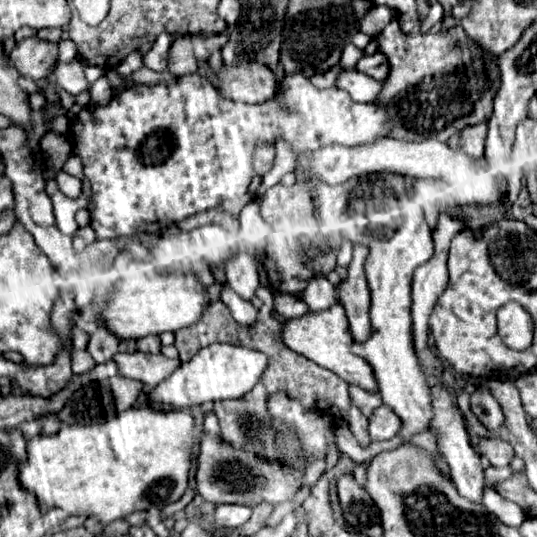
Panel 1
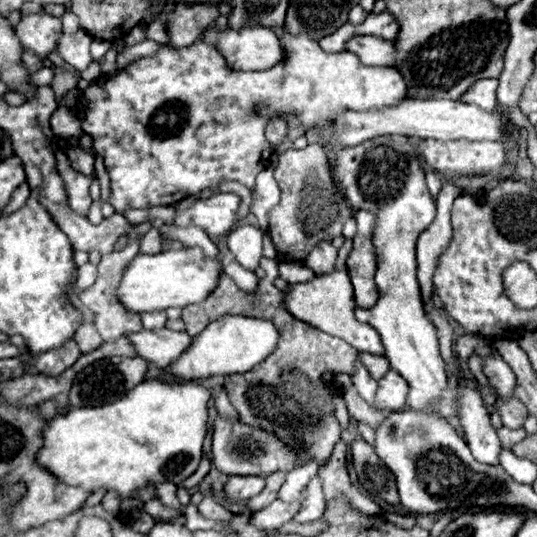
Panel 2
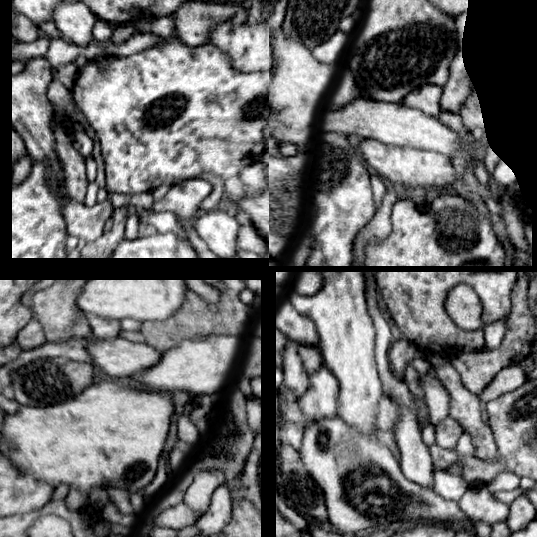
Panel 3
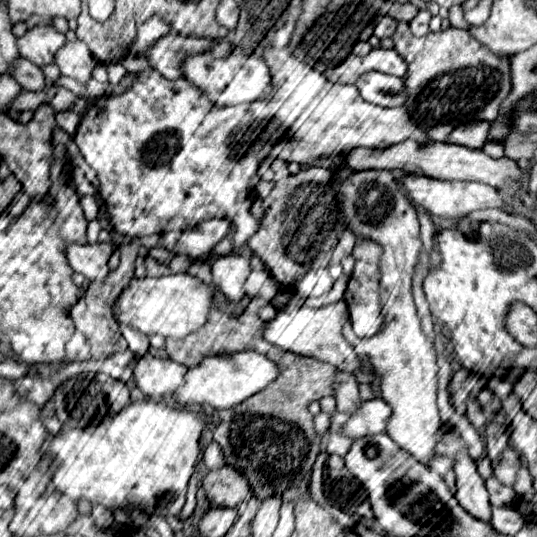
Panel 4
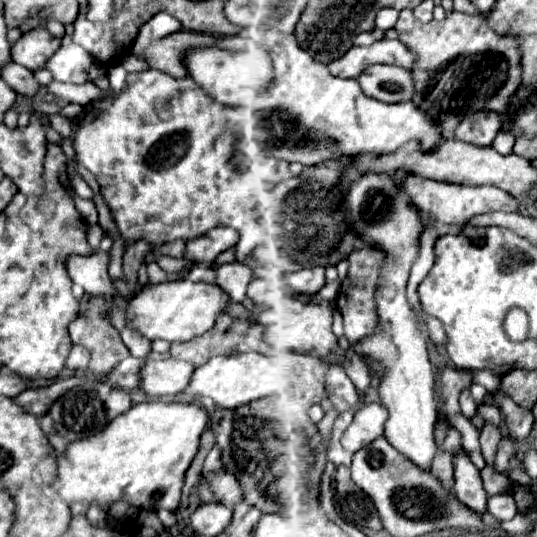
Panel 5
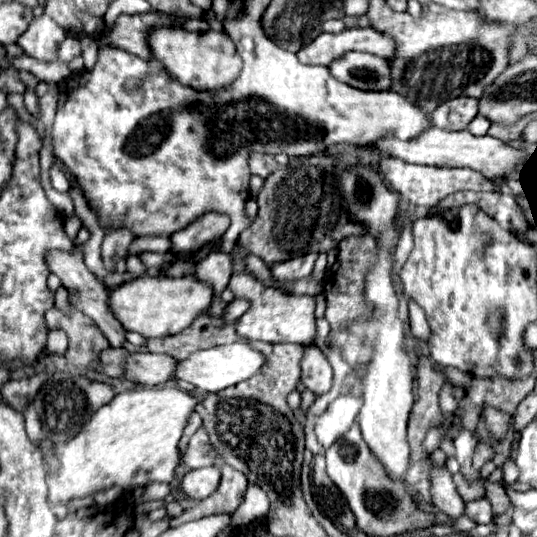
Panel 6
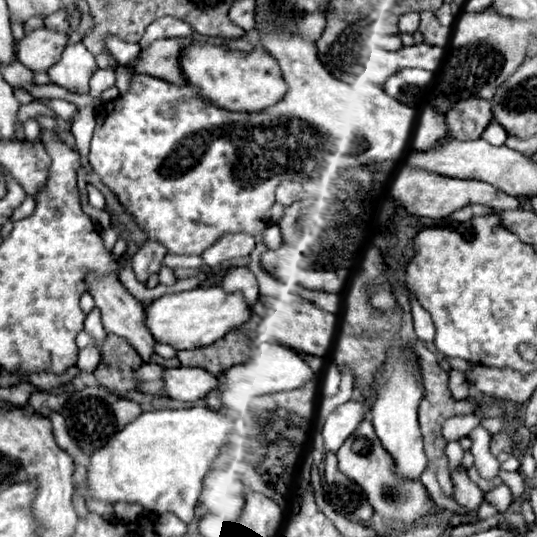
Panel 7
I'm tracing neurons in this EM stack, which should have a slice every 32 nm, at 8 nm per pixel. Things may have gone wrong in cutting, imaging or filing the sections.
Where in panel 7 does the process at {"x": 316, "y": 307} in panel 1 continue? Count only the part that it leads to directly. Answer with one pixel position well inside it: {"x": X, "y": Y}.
{"x": 326, "y": 281}

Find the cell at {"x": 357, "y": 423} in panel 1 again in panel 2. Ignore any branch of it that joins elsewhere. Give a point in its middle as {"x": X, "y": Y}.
{"x": 367, "y": 387}

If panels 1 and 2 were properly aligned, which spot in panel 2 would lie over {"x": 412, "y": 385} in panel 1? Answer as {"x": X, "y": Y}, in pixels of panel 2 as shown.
{"x": 420, "y": 349}

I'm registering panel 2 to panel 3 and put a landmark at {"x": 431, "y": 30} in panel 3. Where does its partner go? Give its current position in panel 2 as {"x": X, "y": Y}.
{"x": 486, "y": 24}

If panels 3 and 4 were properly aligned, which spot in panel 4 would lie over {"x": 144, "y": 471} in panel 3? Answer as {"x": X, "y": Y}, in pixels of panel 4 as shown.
{"x": 174, "y": 499}

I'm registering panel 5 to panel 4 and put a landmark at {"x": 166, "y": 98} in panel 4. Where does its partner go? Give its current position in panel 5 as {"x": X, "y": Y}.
{"x": 173, "y": 98}

